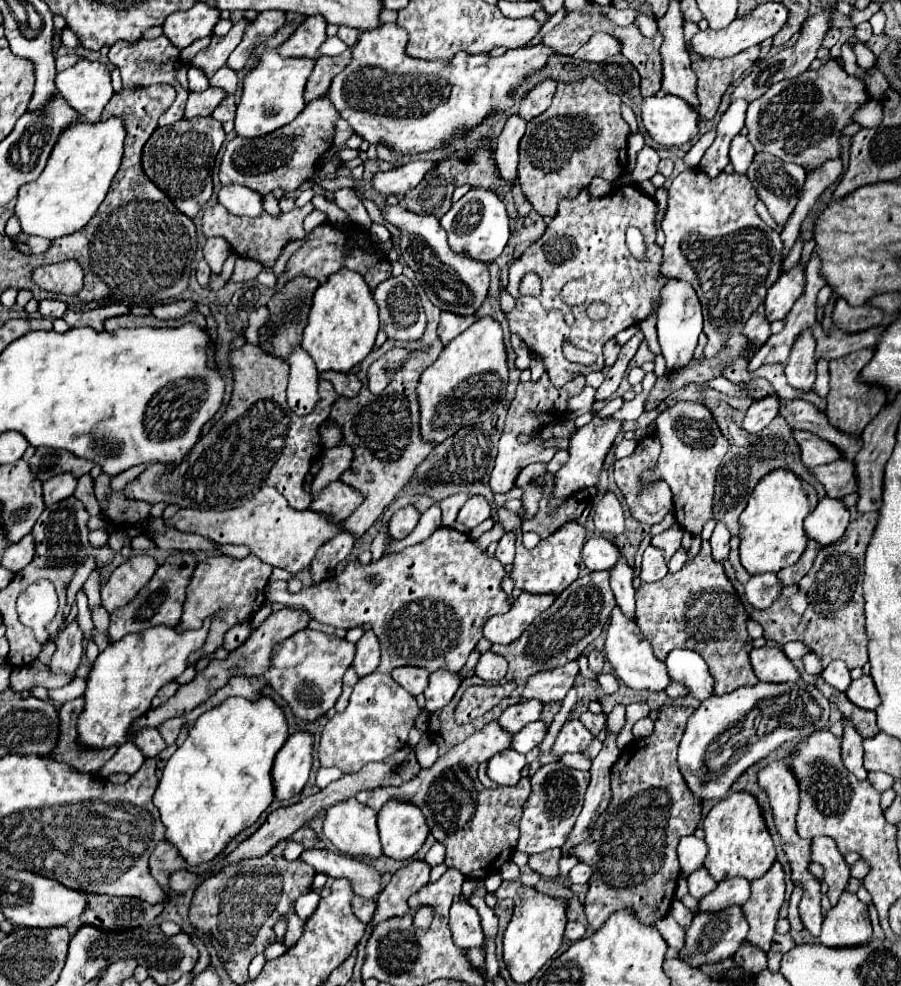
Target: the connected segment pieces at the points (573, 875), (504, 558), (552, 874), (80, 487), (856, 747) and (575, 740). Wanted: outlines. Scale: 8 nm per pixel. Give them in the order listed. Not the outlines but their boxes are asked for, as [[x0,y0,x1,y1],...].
[[569,862,593,884],[495,532,515,566],[527,848,561,878],[73,474,99,516],[843,718,867,780],[551,720,593,756]]

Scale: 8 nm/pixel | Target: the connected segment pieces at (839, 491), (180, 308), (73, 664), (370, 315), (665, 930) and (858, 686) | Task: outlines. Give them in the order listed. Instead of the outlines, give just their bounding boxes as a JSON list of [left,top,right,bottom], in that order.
[[809,458,855,498],[151,300,193,320],[51,620,83,674],[303,270,379,374],[653,914,685,950],[845,674,881,710]]

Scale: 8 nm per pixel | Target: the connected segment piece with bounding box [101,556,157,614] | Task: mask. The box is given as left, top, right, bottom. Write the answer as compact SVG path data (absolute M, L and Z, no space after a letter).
M133 556L115 568L109 582L101 588L101 606L111 614L113 610L131 602L137 592L153 578L157 562L151 556Z

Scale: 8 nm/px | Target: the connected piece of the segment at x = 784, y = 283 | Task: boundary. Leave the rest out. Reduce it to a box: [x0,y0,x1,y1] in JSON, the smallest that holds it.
[763,266,805,322]

